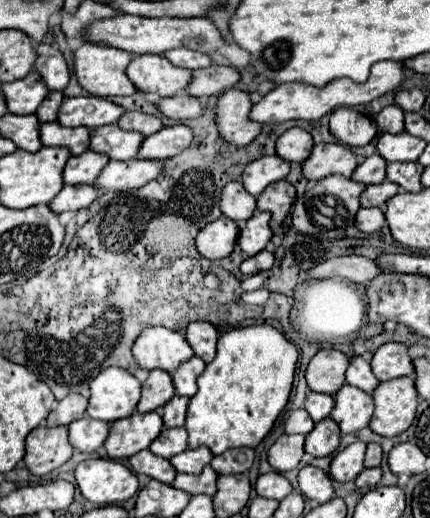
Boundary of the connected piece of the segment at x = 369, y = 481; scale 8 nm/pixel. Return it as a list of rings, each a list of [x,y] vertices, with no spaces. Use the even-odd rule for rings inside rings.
[[[376,467],[376,469],[364,469],[364,471],[356,477],[354,485],[356,485],[358,489],[372,489],[372,487],[378,485],[380,479],[382,479],[382,469],[380,469],[380,467]]]

